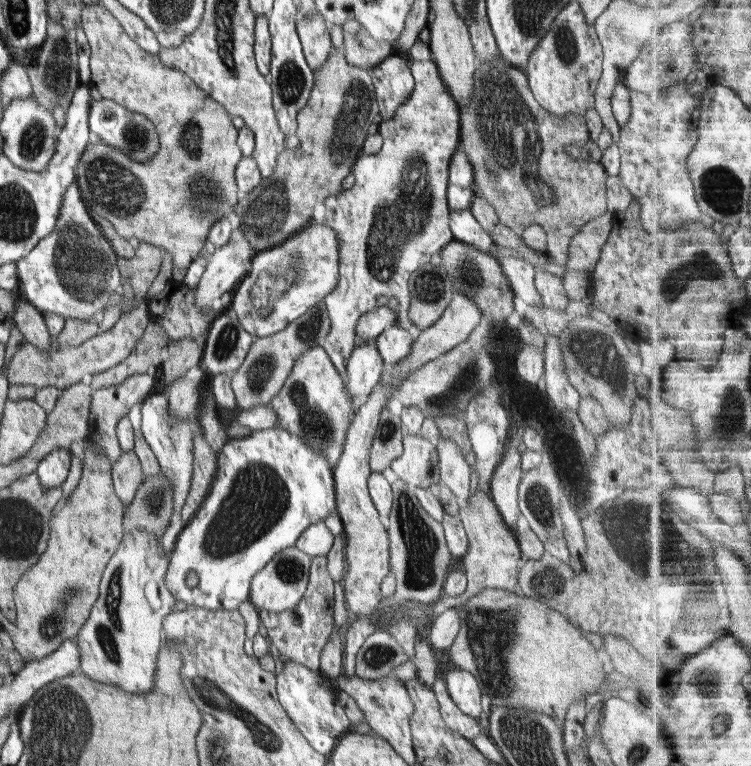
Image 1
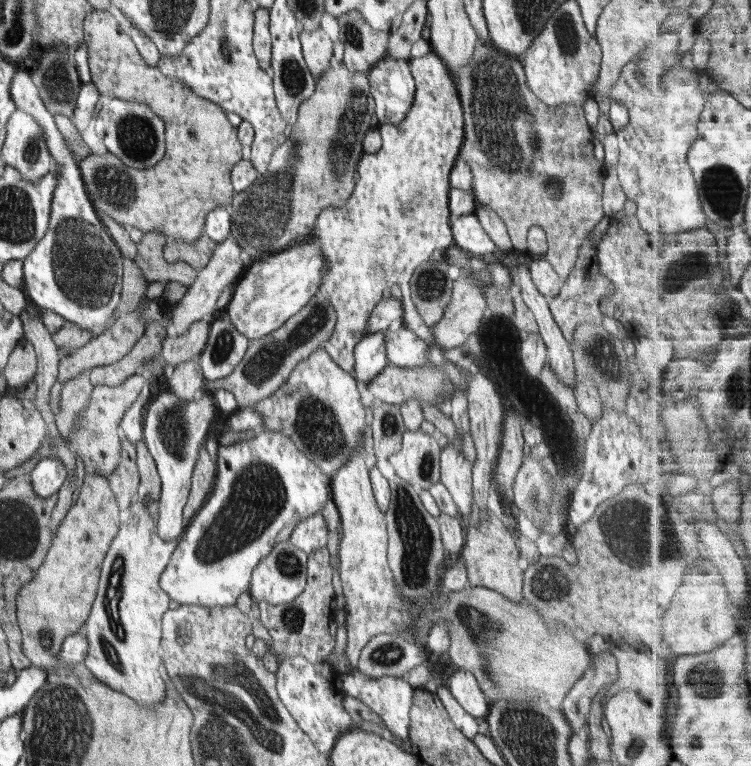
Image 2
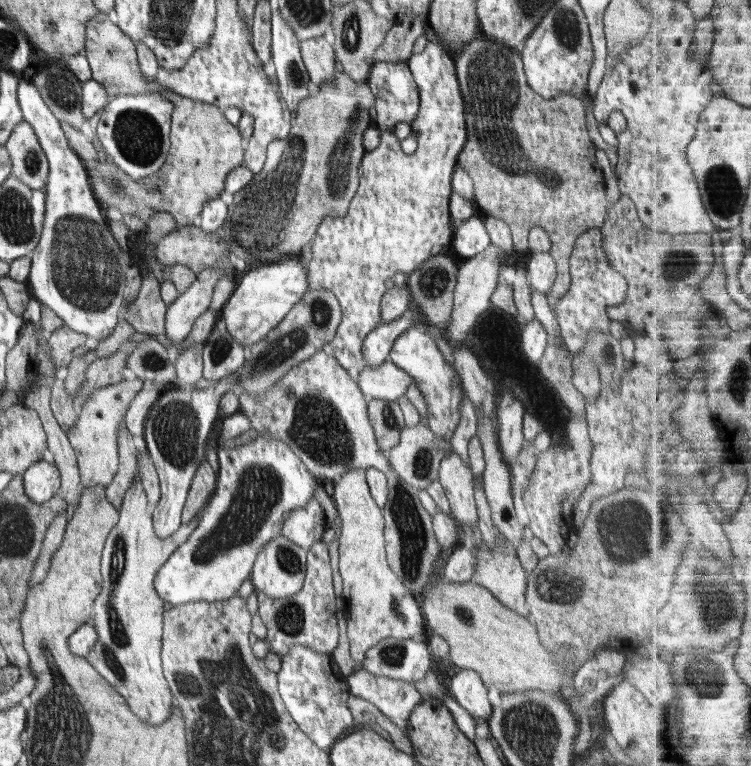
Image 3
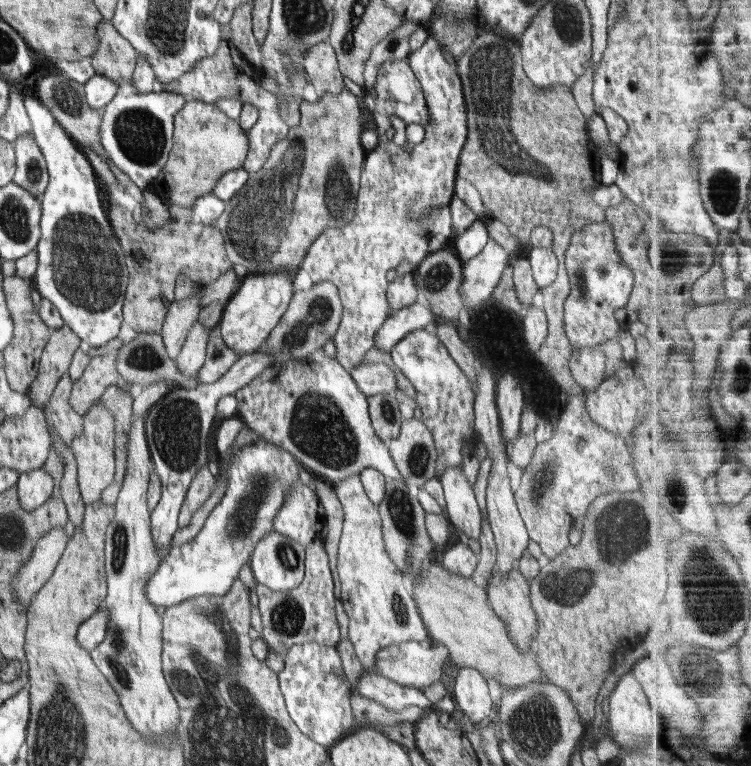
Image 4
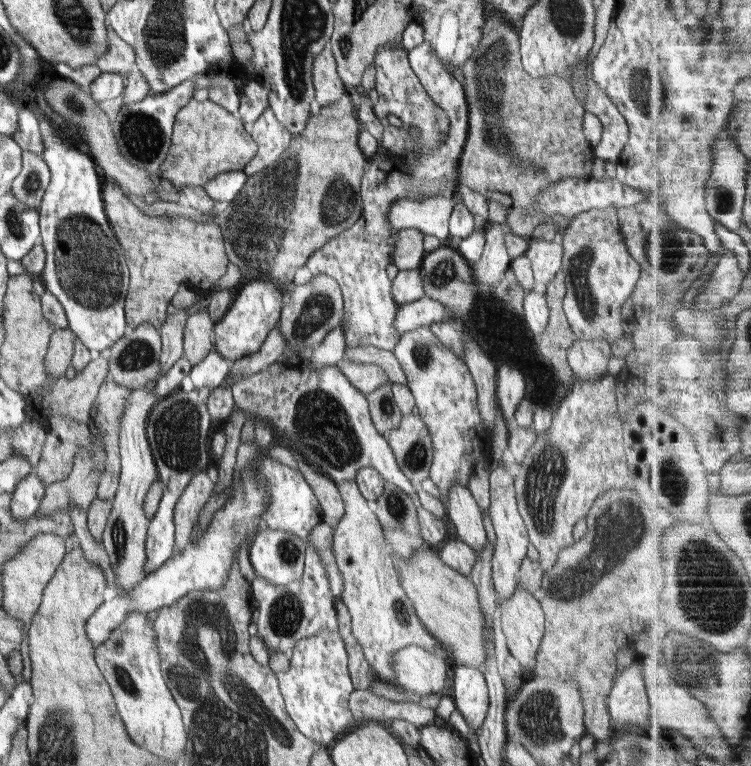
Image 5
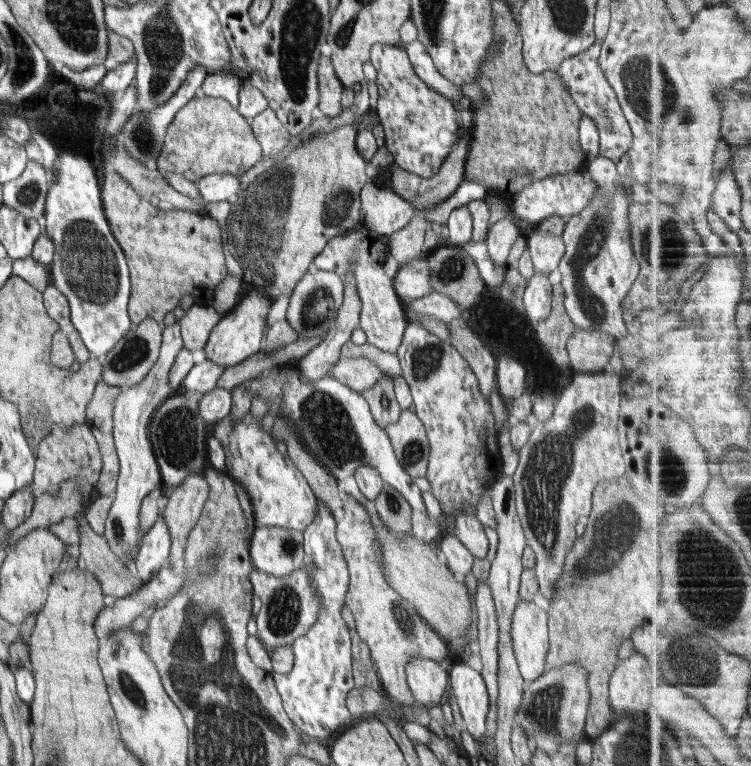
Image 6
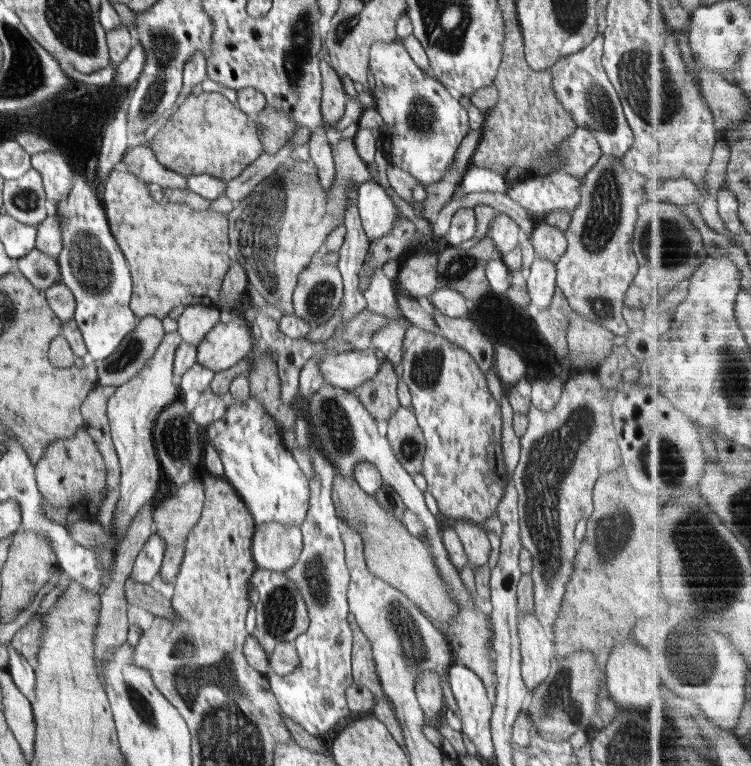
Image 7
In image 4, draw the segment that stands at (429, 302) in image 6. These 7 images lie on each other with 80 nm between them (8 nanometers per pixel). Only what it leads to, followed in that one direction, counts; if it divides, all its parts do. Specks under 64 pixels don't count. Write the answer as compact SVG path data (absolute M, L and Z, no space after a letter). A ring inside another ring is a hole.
M412 303L403 310L390 314L384 324L375 332L374 349L391 351L406 334L436 324L436 316L427 305Z

